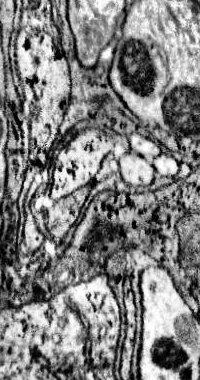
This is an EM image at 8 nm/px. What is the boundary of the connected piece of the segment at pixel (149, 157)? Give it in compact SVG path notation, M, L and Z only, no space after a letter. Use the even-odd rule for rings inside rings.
M132 134L130 146L132 146L134 152L138 152L140 156L144 156L144 159L152 166L154 159L161 154L158 143L152 142L150 138L144 138L144 136L140 136L140 134Z

